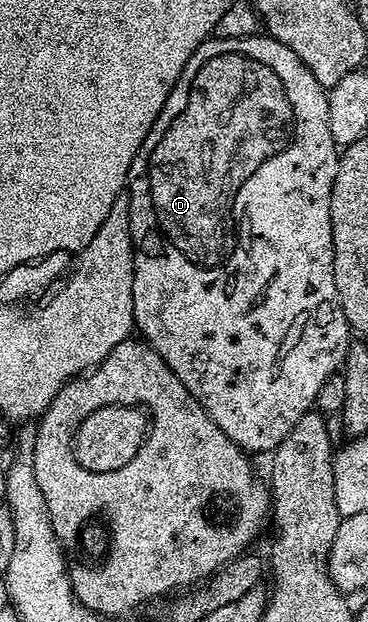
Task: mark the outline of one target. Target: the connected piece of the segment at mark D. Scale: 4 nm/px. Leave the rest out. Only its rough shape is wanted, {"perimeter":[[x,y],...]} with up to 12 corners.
{"perimeter":[[268,34],[129,170],[133,322],[246,453],[342,370],[339,148]]}

